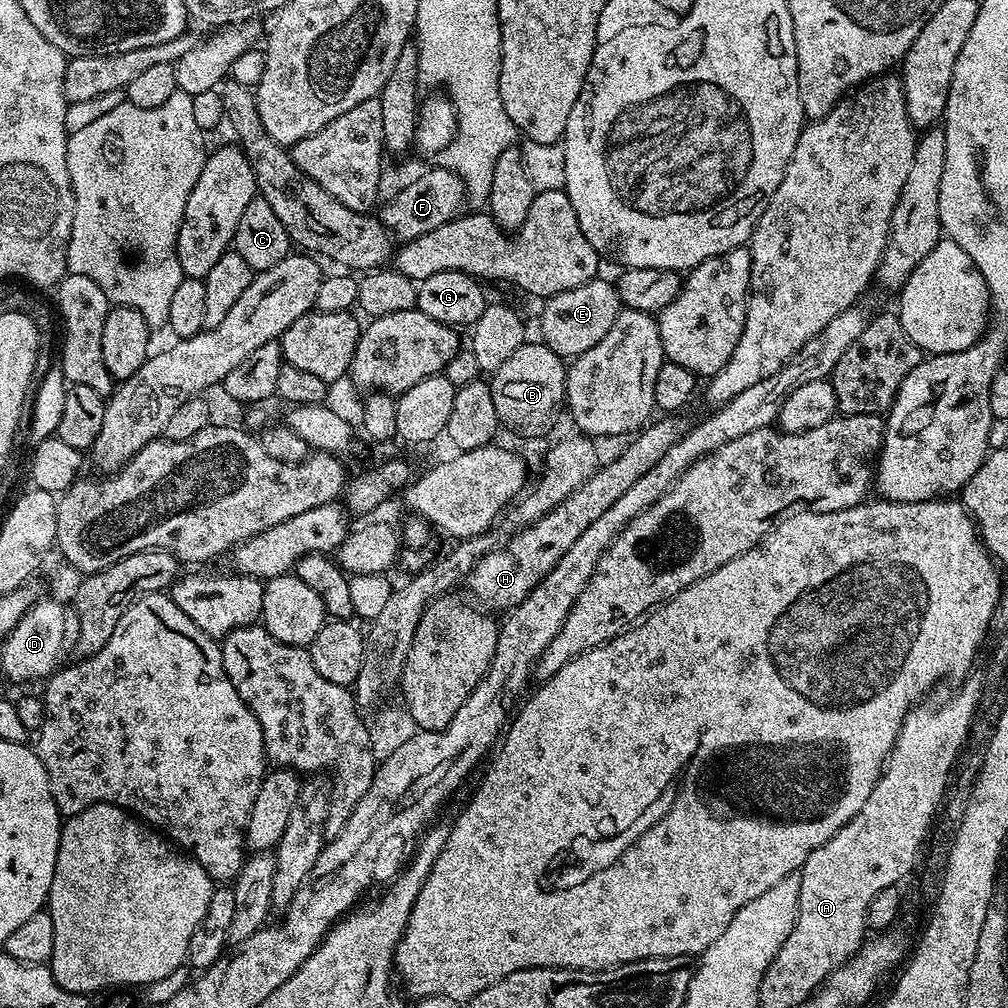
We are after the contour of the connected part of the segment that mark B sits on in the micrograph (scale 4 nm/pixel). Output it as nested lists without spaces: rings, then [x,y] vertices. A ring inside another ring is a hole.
[[[525,342],[497,372],[491,373],[490,383],[501,429],[509,428],[516,436],[544,436],[566,400],[566,364],[547,344]]]

